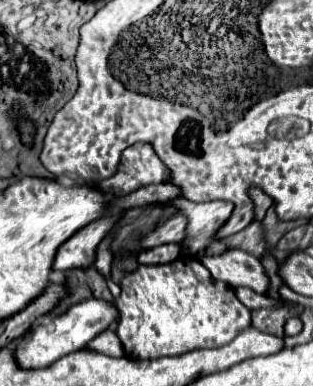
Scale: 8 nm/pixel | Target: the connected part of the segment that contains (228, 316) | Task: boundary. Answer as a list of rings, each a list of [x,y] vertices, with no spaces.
[[[124,254],[120,266],[130,274],[120,284],[122,294],[116,300],[120,322],[116,330],[130,358],[144,360],[178,356],[196,348],[218,348],[250,326],[250,310],[236,298],[228,284],[212,280],[208,268],[198,260],[178,258],[170,264],[138,266],[136,258]]]

